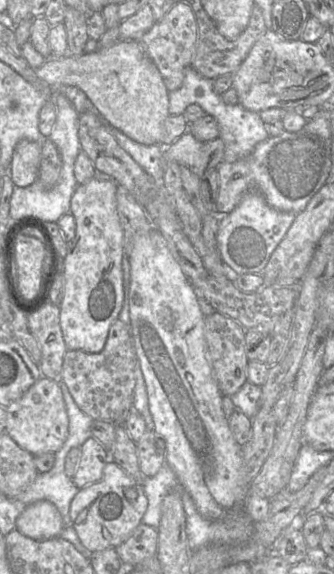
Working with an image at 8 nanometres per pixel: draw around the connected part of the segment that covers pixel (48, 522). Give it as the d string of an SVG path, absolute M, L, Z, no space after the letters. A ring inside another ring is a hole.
M46 500L29 505L16 519L16 530L34 540L58 537L62 528L58 509Z

